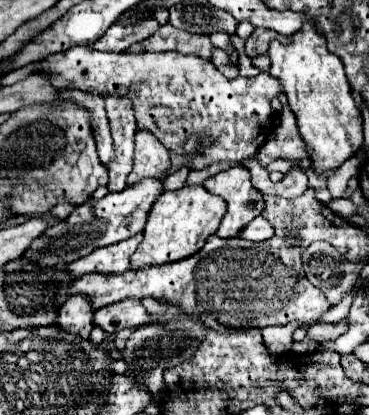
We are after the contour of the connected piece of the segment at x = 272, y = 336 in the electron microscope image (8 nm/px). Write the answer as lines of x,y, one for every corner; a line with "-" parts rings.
286,324
286,326
274,326
274,328
264,328
262,330
262,336
264,336
264,344
266,344
266,350
272,354
272,356
280,356
284,352
288,352
292,348
292,332
294,328
302,327
306,331
312,326
310,324

